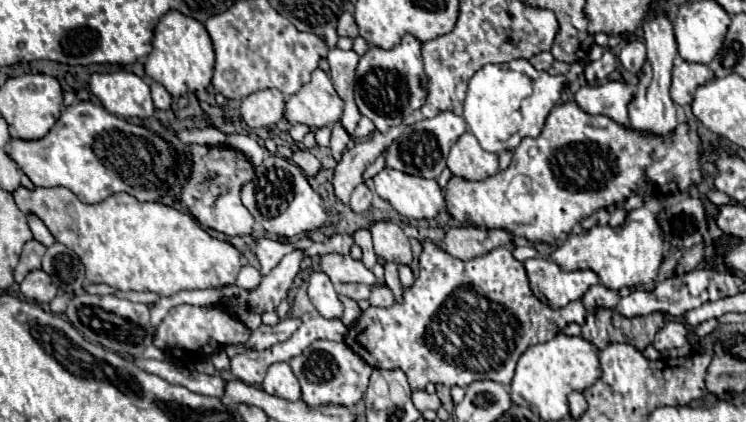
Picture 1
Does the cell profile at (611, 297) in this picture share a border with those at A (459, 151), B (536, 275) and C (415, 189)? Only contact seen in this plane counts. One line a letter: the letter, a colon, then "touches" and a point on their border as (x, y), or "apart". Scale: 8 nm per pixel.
A: apart
B: touches (589, 289)
C: apart

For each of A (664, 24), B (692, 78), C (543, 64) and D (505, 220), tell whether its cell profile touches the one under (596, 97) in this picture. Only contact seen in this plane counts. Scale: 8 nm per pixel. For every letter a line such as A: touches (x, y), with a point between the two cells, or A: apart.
A: touches (628, 106)
B: apart
C: apart
D: touches (598, 114)

